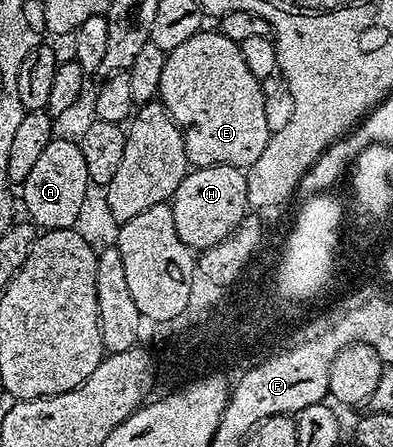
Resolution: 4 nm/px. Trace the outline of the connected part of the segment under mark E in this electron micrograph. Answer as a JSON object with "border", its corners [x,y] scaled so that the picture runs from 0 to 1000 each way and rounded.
{"border":[[[511,65],[509,74],[483,81],[473,98],[425,114],[422,143],[412,152],[412,188],[402,226],[433,251],[468,306],[468,329],[481,365],[511,371],[606,371],[639,376],[646,358],[667,349],[687,306],[682,291],[682,237],[672,230],[667,183],[626,152],[616,130],[611,96],[585,89],[547,65]]]}

